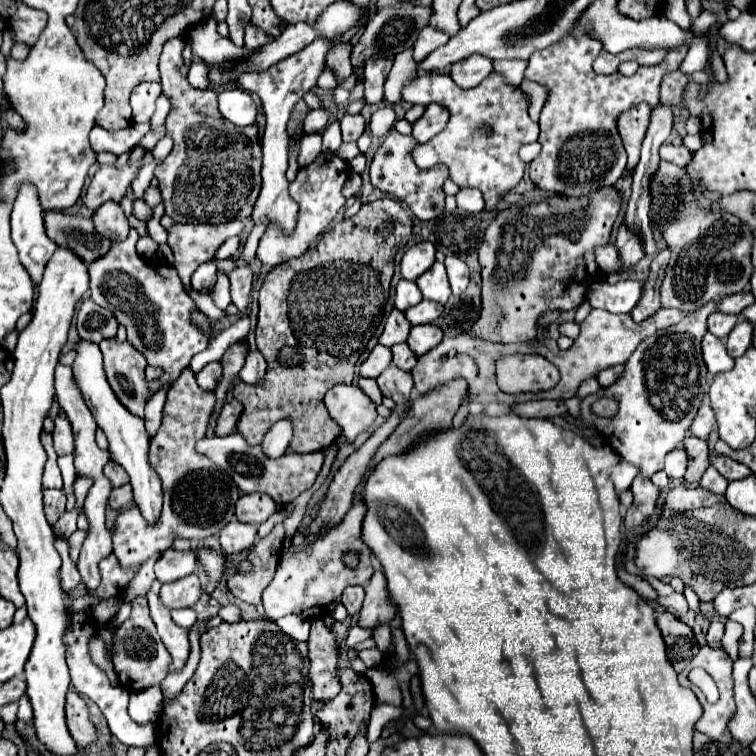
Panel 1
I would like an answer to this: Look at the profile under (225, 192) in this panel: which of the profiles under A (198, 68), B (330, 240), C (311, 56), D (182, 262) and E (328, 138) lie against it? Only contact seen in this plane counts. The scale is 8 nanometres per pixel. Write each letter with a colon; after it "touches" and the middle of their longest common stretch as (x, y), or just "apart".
A: touches (191, 84)
B: apart
C: touches (260, 176)
D: touches (208, 223)
E: apart

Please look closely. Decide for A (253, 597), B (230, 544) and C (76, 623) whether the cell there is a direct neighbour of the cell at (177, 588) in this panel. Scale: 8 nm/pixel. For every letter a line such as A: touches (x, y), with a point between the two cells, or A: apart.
A: apart
B: apart
C: apart

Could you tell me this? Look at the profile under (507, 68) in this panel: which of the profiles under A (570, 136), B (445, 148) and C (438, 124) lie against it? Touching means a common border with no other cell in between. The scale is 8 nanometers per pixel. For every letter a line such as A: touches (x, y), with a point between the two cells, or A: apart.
A: touches (525, 70)
B: touches (506, 78)
C: apart

